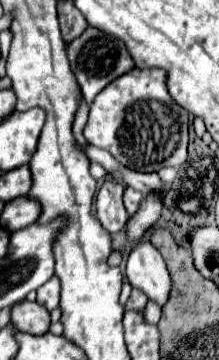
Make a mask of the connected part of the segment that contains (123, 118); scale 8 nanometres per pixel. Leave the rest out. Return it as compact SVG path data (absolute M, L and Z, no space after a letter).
M132 69L96 95L84 137L90 145L110 151L116 161L134 171L150 173L168 165L180 167L186 161L188 113L168 95L162 69Z

